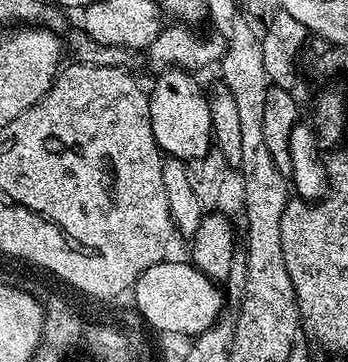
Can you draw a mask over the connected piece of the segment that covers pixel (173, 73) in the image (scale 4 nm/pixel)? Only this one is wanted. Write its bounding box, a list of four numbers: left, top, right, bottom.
[148,68,213,162]

